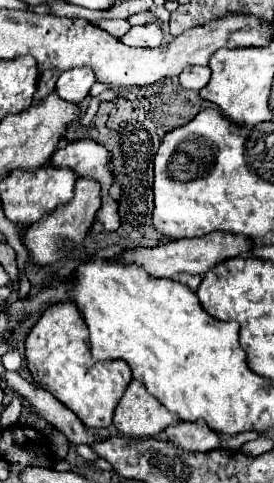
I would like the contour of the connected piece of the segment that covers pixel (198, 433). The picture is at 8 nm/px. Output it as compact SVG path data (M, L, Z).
M180 422L178 426L170 426L164 430L168 442L186 452L210 452L220 448L220 438L212 432L206 422Z

